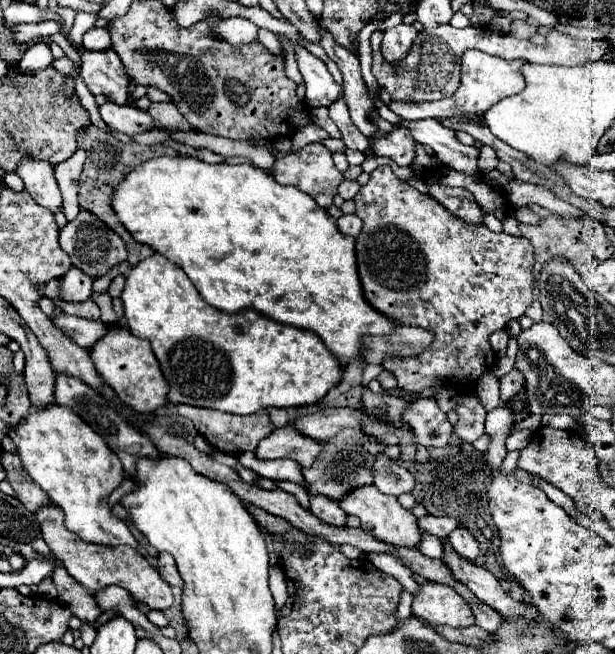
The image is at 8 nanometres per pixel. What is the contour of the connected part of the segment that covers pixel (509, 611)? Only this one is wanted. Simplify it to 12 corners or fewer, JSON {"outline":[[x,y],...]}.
{"outline":[[444,540],[444,562],[458,582],[504,618],[538,620],[494,574],[458,556]]}

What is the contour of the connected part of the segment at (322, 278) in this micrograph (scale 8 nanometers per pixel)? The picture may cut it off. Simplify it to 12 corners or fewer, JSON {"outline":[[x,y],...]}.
{"outline":[[152,158],[110,204],[210,306],[342,366],[390,318],[356,240],[252,164]]}

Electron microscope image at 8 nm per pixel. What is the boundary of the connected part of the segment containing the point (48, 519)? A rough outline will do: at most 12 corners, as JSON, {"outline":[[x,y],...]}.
{"outline":[[58,506],[36,518],[54,558],[92,594],[122,586],[150,610],[172,588],[132,546],[108,548],[70,534]]}

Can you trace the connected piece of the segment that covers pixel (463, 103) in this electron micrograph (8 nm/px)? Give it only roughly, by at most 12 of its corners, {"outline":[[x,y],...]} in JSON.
{"outline":[[480,50],[462,56],[458,92],[390,102],[404,120],[484,116],[524,90],[520,68]]}

